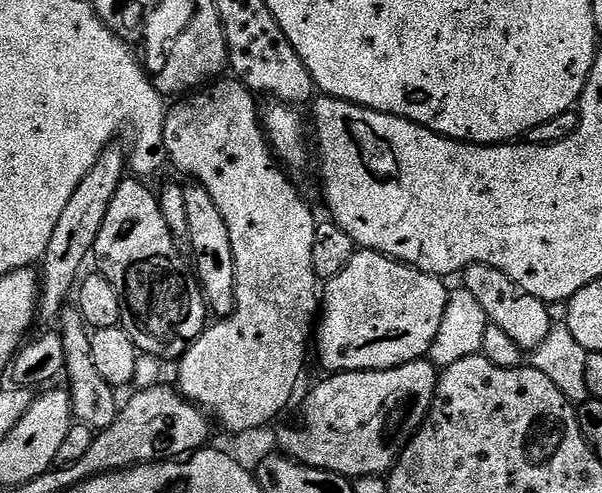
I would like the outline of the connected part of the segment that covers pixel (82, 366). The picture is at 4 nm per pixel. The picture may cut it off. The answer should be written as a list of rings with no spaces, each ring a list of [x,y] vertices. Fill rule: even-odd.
[[[65,307],[58,317],[58,331],[62,336],[62,346],[66,350],[66,362],[64,363],[63,375],[68,376],[67,391],[72,393],[72,415],[79,423],[91,428],[93,433],[106,430],[110,422],[119,414],[122,407],[121,401],[116,401],[117,389],[112,387],[98,374],[94,366],[93,355],[91,354],[91,335],[89,329],[80,317],[75,307]]]

